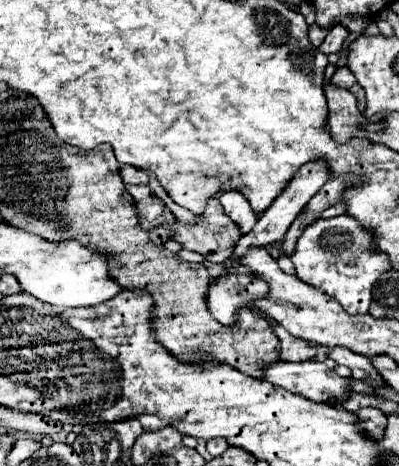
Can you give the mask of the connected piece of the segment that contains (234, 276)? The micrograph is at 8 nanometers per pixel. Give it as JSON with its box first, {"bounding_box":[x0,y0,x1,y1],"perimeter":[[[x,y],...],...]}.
{"bounding_box":[207,270,269,326],"perimeter":[[[233,270],[231,274],[213,278],[207,288],[207,308],[215,320],[229,326],[235,322],[239,308],[249,306],[255,298],[263,298],[267,290],[269,288],[261,278]]]}

